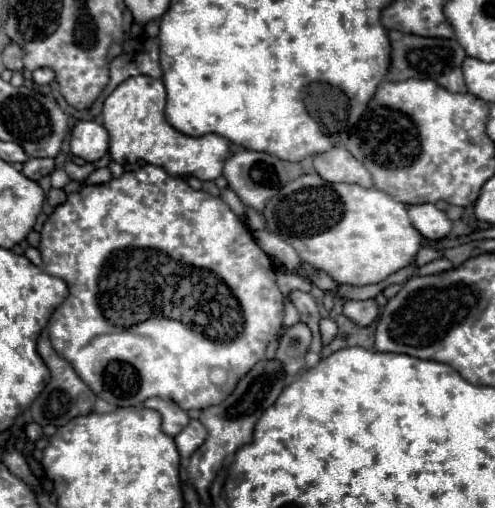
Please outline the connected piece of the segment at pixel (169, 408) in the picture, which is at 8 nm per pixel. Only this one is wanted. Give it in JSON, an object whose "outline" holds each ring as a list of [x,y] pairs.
{"outline":[[[152,397],[152,399],[144,401],[144,407],[154,409],[162,415],[162,431],[170,437],[176,437],[186,427],[186,423],[190,421],[186,411],[182,411],[174,401]]]}

